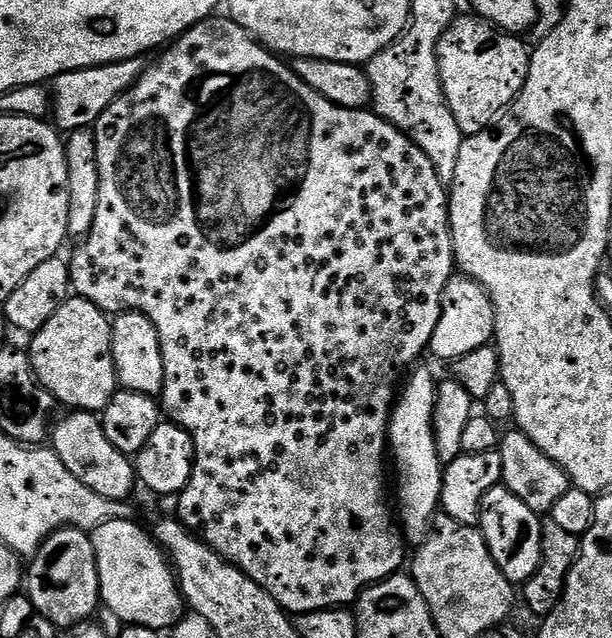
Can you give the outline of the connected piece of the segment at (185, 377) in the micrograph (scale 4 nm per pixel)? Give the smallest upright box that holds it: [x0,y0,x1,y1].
[70,17,456,617]

